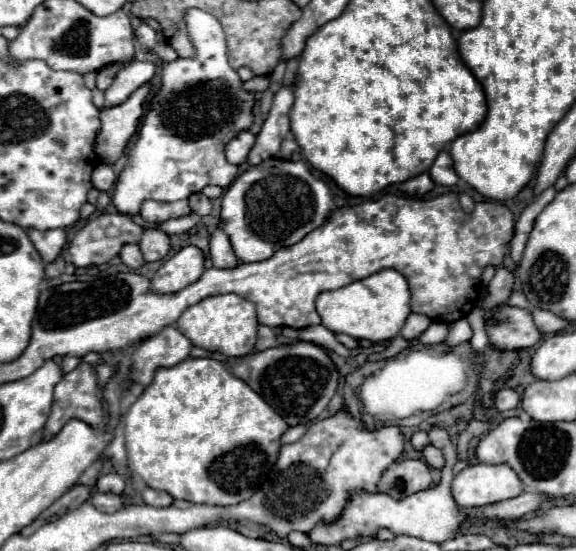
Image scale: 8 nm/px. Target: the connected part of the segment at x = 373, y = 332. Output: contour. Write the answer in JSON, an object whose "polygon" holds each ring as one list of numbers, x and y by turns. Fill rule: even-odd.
{"polygon":[[385,269,385,271,379,271,371,277,353,281,341,289,323,291,317,297,317,313,321,315,321,323,333,333,347,333,355,339,367,339,371,343,383,343,383,341,389,341,389,339,399,335,407,315,411,313,409,311,409,287,407,287,407,281,401,273,397,273,395,269]]}

